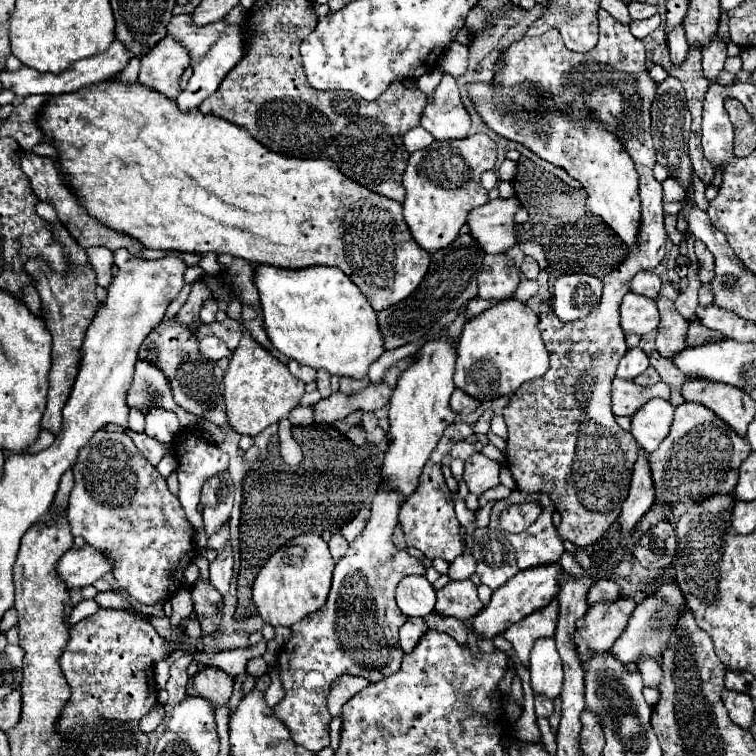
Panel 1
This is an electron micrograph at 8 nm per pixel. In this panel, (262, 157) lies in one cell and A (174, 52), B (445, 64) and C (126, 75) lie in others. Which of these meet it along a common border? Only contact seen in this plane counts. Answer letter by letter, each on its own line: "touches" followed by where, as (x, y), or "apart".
A: touches (155, 91)
B: apart
C: touches (124, 83)

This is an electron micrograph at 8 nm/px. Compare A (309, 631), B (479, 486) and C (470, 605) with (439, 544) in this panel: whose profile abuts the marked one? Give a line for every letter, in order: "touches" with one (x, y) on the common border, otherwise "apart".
A: touches (399, 510)
B: apart
C: apart

